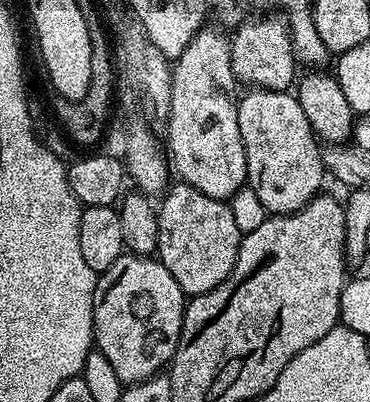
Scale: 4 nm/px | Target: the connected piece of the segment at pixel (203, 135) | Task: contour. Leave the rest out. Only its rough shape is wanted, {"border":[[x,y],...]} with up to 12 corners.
{"border":[[229,37],[172,64],[170,168],[225,202],[248,179]]}

